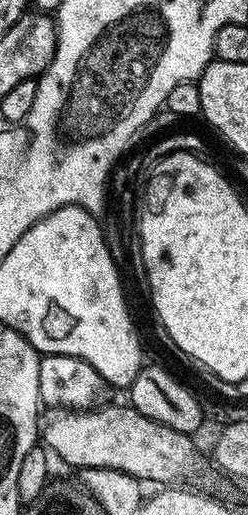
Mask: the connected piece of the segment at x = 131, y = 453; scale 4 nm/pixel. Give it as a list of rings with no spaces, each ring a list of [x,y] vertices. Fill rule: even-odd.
[[[110,404],[96,410],[50,409],[41,430],[44,445],[69,466],[122,470],[146,483],[181,484],[184,478],[193,478],[200,472],[201,462],[190,435],[175,432],[175,428],[167,428],[143,416],[132,405],[124,405]]]

